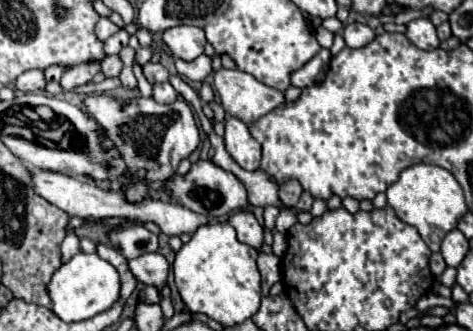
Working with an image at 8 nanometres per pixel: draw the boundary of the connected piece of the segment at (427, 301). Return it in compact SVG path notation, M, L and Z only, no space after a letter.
M429 293L427 295L422 296L418 300L417 304L415 305L415 308L420 312L423 312L436 306L442 306L450 310L454 310L456 305L457 303L454 302L452 298L444 298L439 295Z

